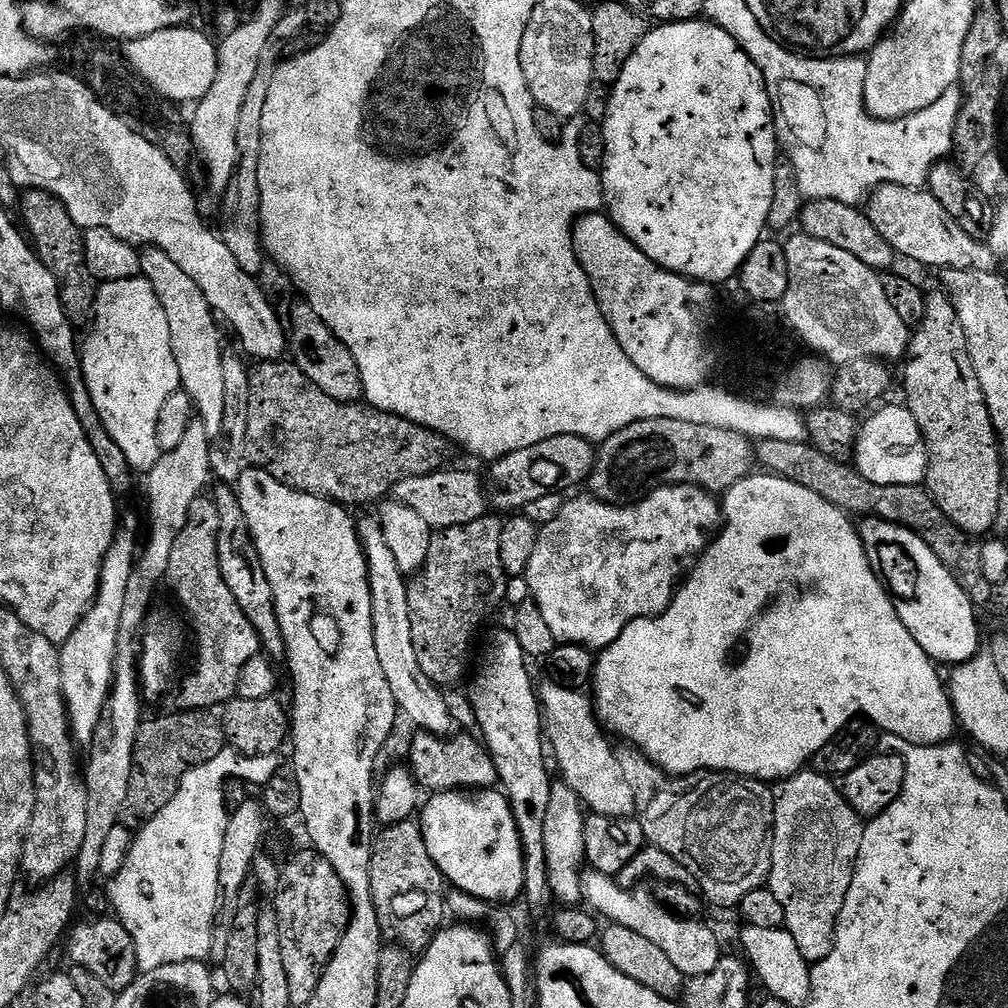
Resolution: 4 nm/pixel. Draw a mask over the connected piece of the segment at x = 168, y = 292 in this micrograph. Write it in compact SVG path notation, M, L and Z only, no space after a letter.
M151 246L140 252L140 270L143 279L150 282L166 318L170 322L172 345L175 348L176 361L180 366L180 383L183 391L188 392L198 413L206 426L209 436L216 438L224 431L226 414L226 359L224 360L224 340L220 337L220 328L216 325L217 313L212 311L206 294L198 290L194 278L181 270L170 259L170 254Z

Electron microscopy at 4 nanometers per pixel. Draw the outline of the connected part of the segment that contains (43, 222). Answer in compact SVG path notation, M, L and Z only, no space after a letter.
M25 191L20 197L18 212L21 212L25 224L28 226L26 230L37 256L48 267L50 274L54 274L54 278L58 282L64 309L72 319L73 325L81 326L80 324L84 323L87 325L94 316L98 282L86 266L84 232L74 222L74 218L70 216L66 206L58 197L52 196L48 192Z

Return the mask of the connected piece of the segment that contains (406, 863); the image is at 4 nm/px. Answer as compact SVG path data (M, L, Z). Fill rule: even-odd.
M392 822L385 828L388 829L378 836L372 849L372 900L376 903L383 935L409 954L422 954L446 917L444 874L434 858L430 858L430 850L426 850L419 823Z

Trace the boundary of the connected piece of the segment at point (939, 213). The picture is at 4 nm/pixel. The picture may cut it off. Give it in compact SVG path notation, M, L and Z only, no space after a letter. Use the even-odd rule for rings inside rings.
M881 184L878 188L873 188L866 200L866 211L870 222L874 222L874 230L890 242L893 253L897 257L905 256L908 260L913 260L916 264L925 264L928 268L944 268L948 272L992 272L994 257L987 243L981 242L977 237L966 234L962 226L934 198L934 194L927 190L918 188L906 188L897 184Z

